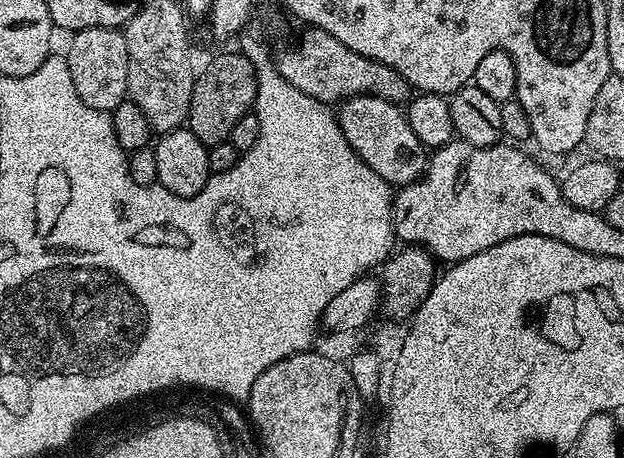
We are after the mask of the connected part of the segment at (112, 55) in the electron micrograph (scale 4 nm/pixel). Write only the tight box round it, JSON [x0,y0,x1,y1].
[65,27,128,113]

